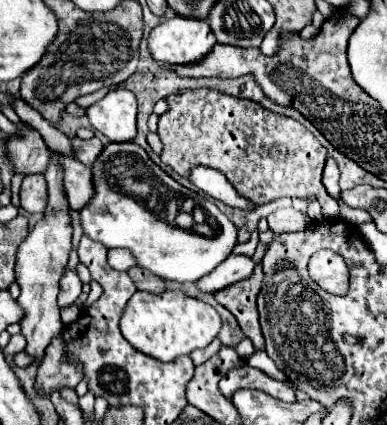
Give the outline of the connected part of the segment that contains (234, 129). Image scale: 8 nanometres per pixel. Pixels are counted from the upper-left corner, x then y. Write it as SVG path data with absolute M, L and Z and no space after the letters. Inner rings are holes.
M196 89L170 95L170 111L160 117L158 135L164 143L162 163L188 177L198 165L220 171L234 189L256 205L280 197L328 195L322 185L326 149L298 121L274 115L252 101L242 101L216 89Z

